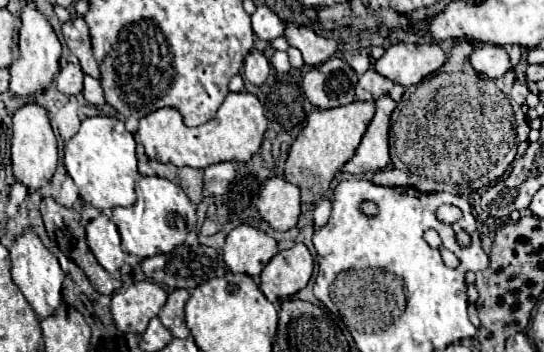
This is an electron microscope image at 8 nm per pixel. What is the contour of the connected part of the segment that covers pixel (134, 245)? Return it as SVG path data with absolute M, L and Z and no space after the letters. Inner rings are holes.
M143 177L135 191L137 201L131 207L115 207L111 215L111 221L117 225L121 236L123 251L145 259L157 253L169 253L185 243L189 231L197 225L197 205L185 195L185 191L173 181L161 177Z

